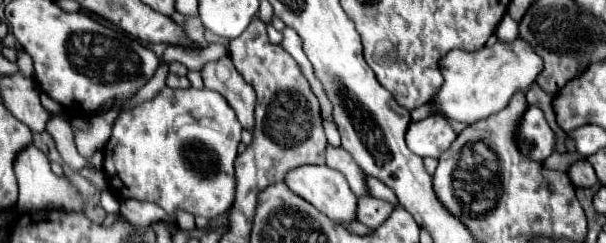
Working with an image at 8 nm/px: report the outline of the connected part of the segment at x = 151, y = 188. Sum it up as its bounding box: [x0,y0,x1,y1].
[103,87,241,221]

